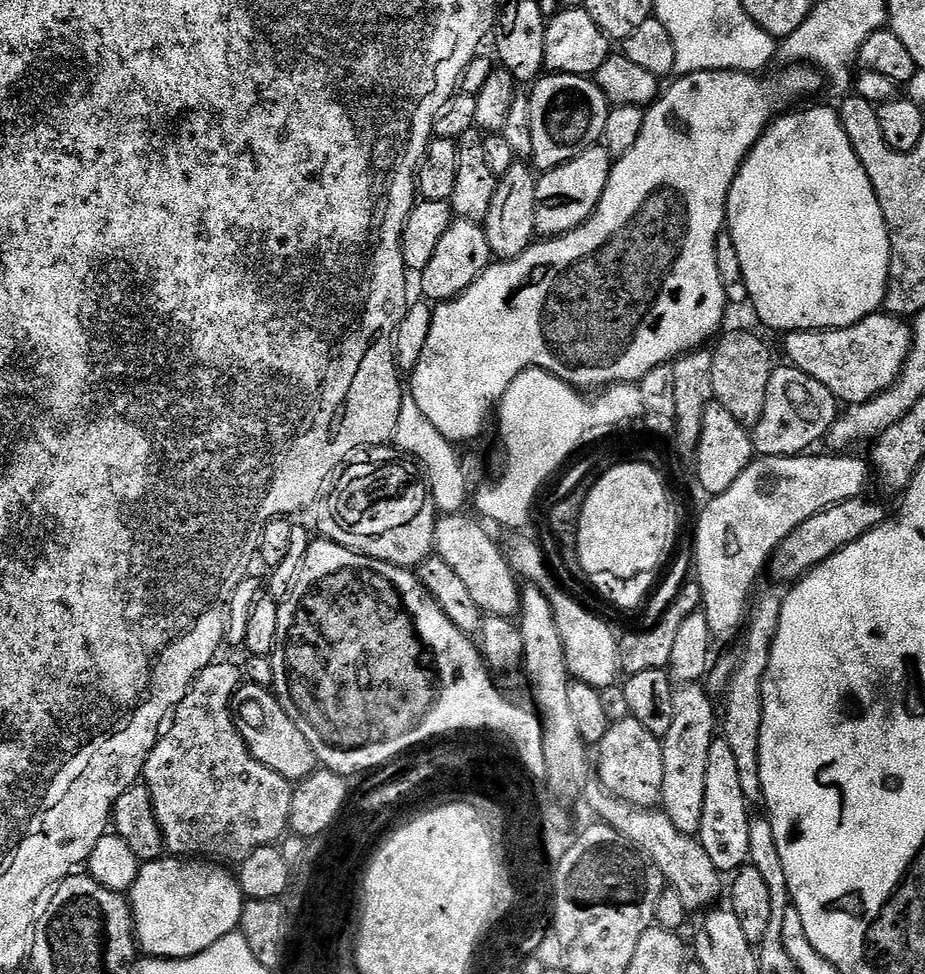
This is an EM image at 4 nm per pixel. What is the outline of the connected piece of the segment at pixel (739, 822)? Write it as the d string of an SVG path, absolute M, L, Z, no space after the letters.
M722 738L712 741L710 756L706 758L706 796L702 801L702 826L698 833L698 839L706 854L710 854L710 862L721 874L735 874L749 863L750 854L750 826L753 819L748 814L748 796L744 793L746 781L738 778L738 766L734 754L730 751L730 742Z

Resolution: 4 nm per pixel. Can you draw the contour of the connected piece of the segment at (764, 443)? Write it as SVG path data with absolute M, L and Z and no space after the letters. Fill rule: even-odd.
M791 366L773 367L770 386L766 390L766 406L760 420L751 429L752 446L757 457L761 456L798 456L807 453L816 443L823 441L828 429L838 415L838 398L814 382L810 374Z

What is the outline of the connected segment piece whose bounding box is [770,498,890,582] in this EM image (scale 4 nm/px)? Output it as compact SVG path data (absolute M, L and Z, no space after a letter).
M861 498L858 500L847 500L830 506L824 512L814 514L814 518L806 518L798 530L794 530L776 548L770 561L770 573L776 580L788 580L795 582L807 572L812 571L826 558L830 558L835 552L840 552L852 544L858 538L866 536L868 532L876 531L879 524L888 519L890 512L876 500Z

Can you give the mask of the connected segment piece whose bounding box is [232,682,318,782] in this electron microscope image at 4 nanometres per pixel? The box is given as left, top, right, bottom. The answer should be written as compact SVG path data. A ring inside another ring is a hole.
M241 683L240 689L232 696L232 715L236 718L240 737L246 742L252 757L262 762L262 766L282 774L282 778L289 782L305 780L317 771L318 761L310 742L306 742L306 734L298 730L288 710L280 705L269 689L257 684Z

